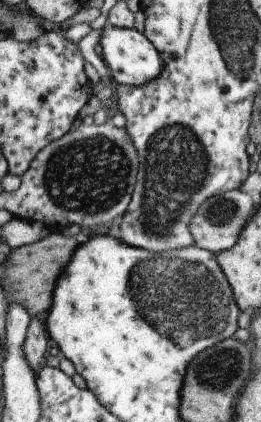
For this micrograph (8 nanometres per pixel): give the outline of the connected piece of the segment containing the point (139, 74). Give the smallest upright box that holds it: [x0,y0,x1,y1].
[97,24,162,86]

